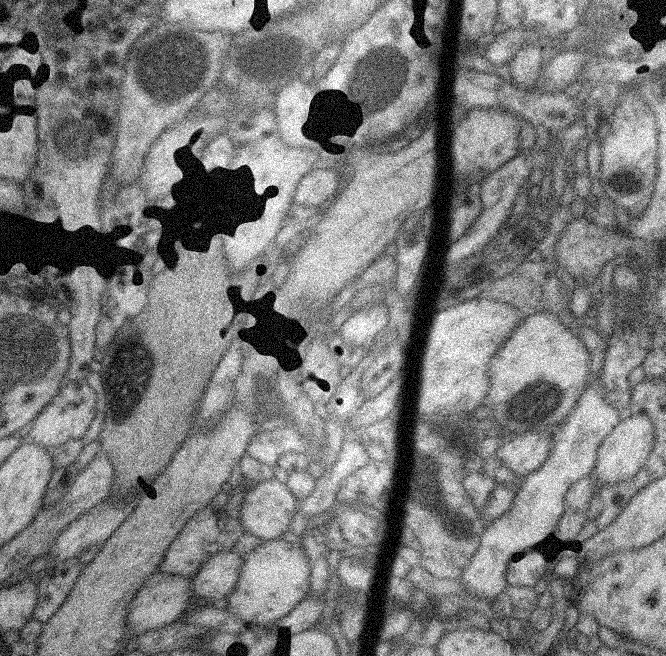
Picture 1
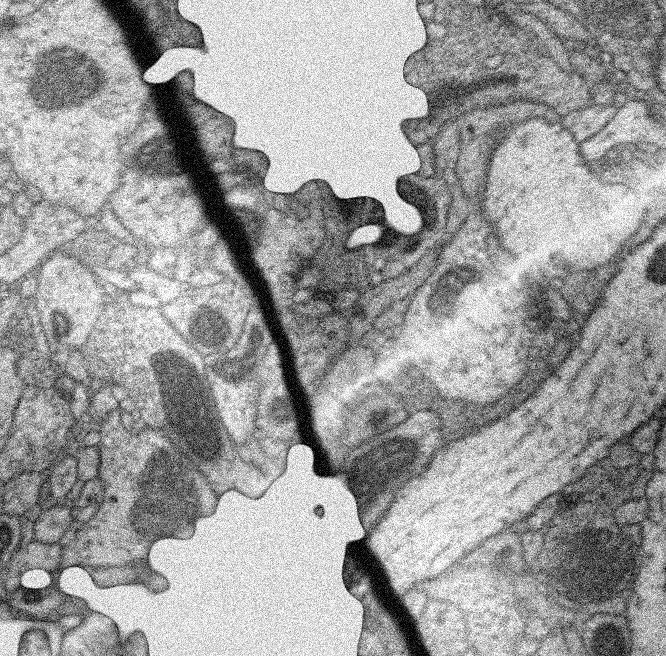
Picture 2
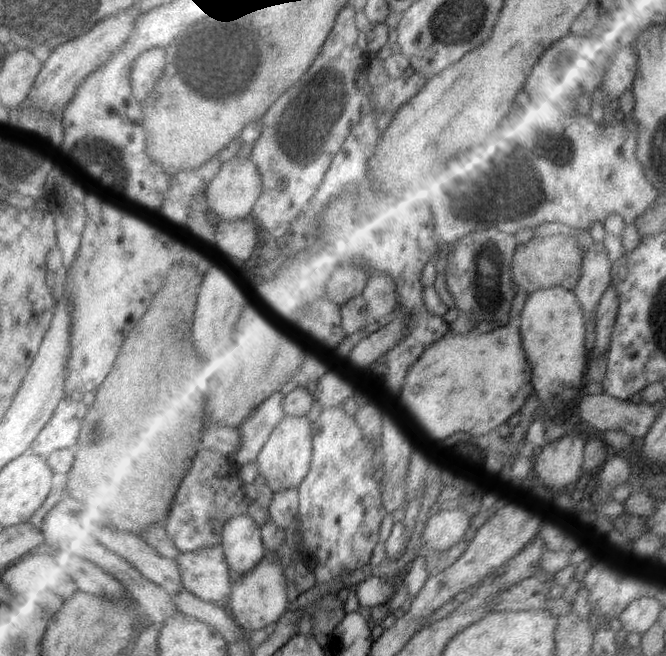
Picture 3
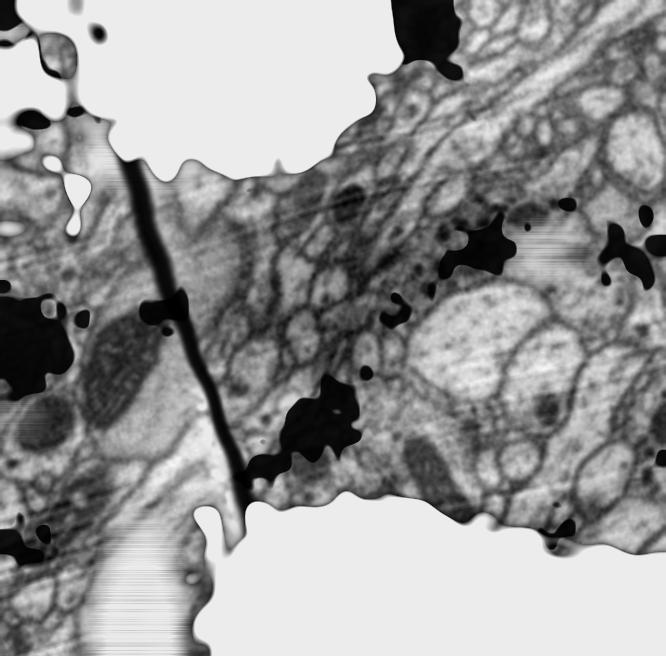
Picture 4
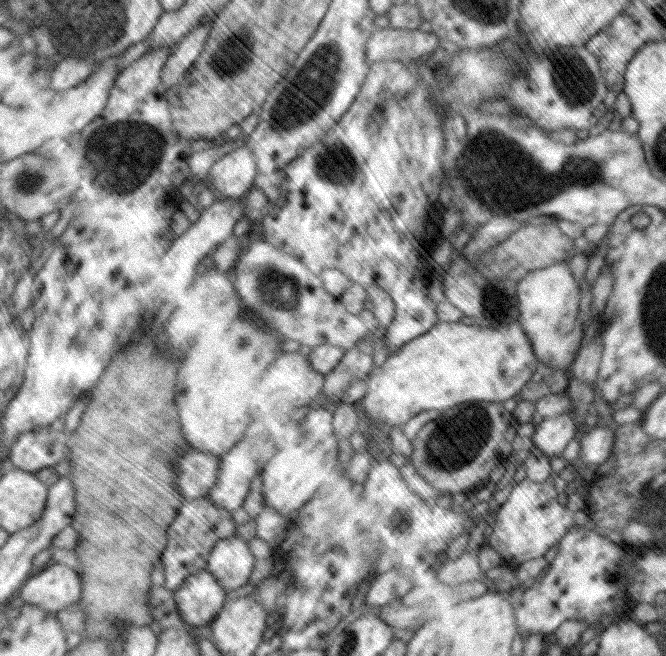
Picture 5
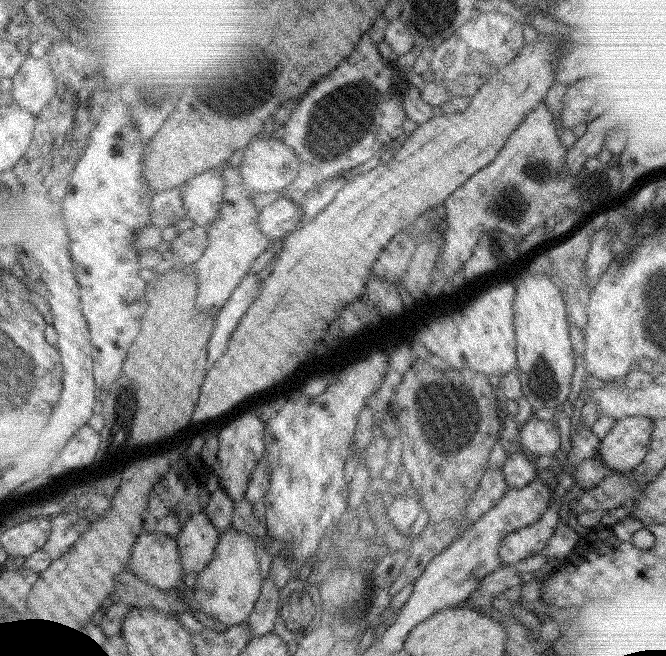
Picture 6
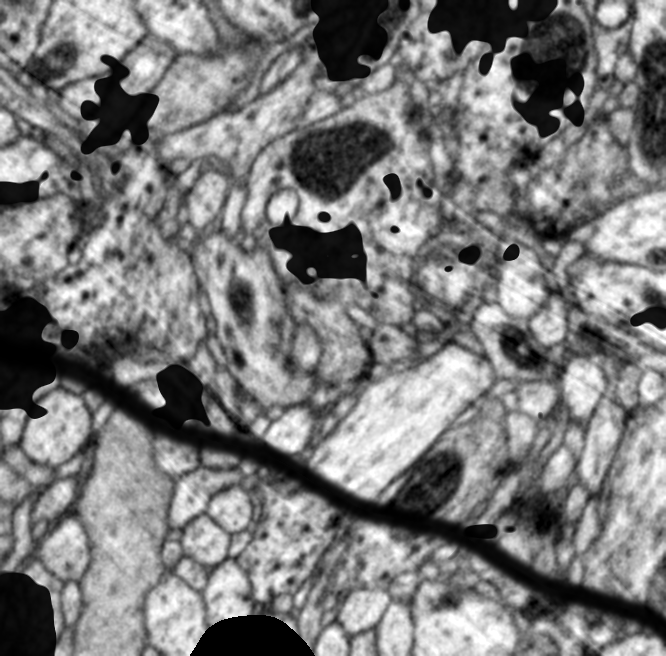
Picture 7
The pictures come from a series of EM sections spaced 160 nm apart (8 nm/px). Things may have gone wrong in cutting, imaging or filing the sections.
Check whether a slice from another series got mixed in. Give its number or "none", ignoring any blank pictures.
2

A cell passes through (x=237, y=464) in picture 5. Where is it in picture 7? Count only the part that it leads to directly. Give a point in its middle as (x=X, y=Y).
(x=191, y=493)

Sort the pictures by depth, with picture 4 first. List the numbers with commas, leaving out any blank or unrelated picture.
4, 1, 6, 3, 5, 7

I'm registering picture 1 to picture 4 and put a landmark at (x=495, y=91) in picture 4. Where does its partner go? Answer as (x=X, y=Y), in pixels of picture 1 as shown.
(x=483, y=99)

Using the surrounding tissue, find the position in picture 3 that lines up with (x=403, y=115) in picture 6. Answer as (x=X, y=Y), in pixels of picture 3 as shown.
(x=380, y=90)

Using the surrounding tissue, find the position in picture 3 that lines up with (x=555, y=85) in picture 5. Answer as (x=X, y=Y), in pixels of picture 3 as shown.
(x=544, y=80)

